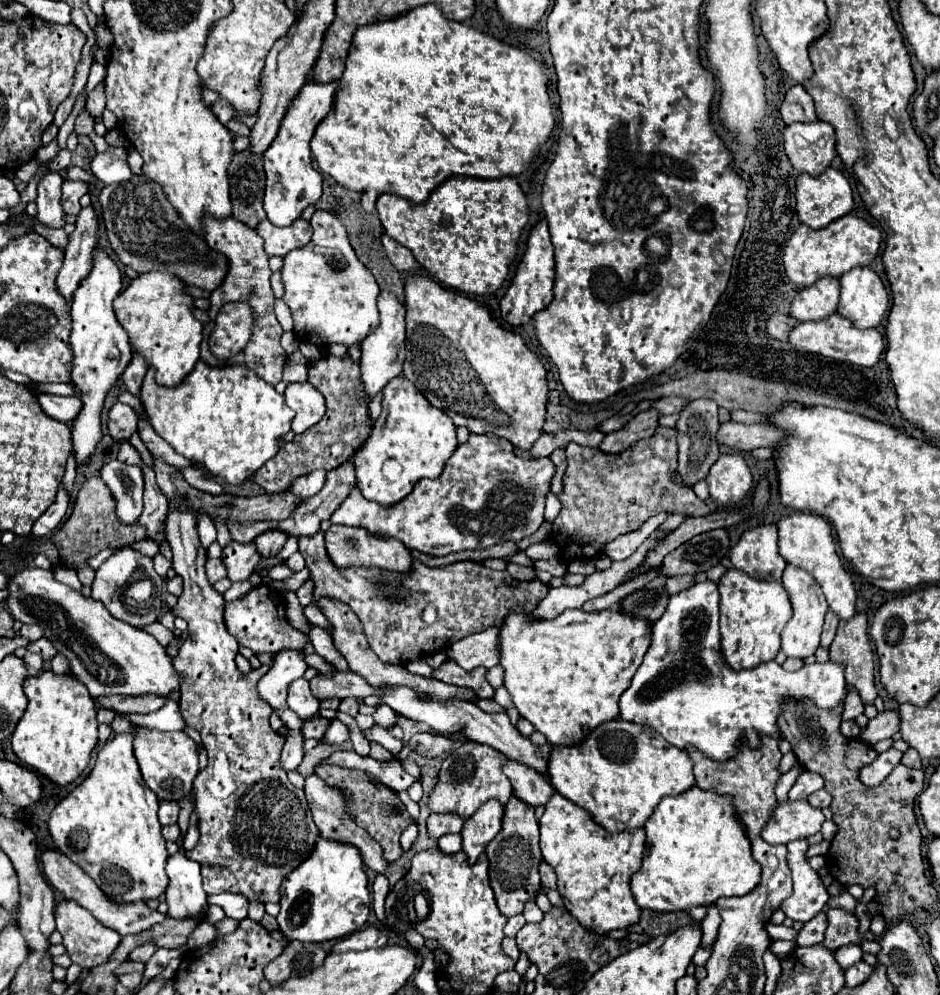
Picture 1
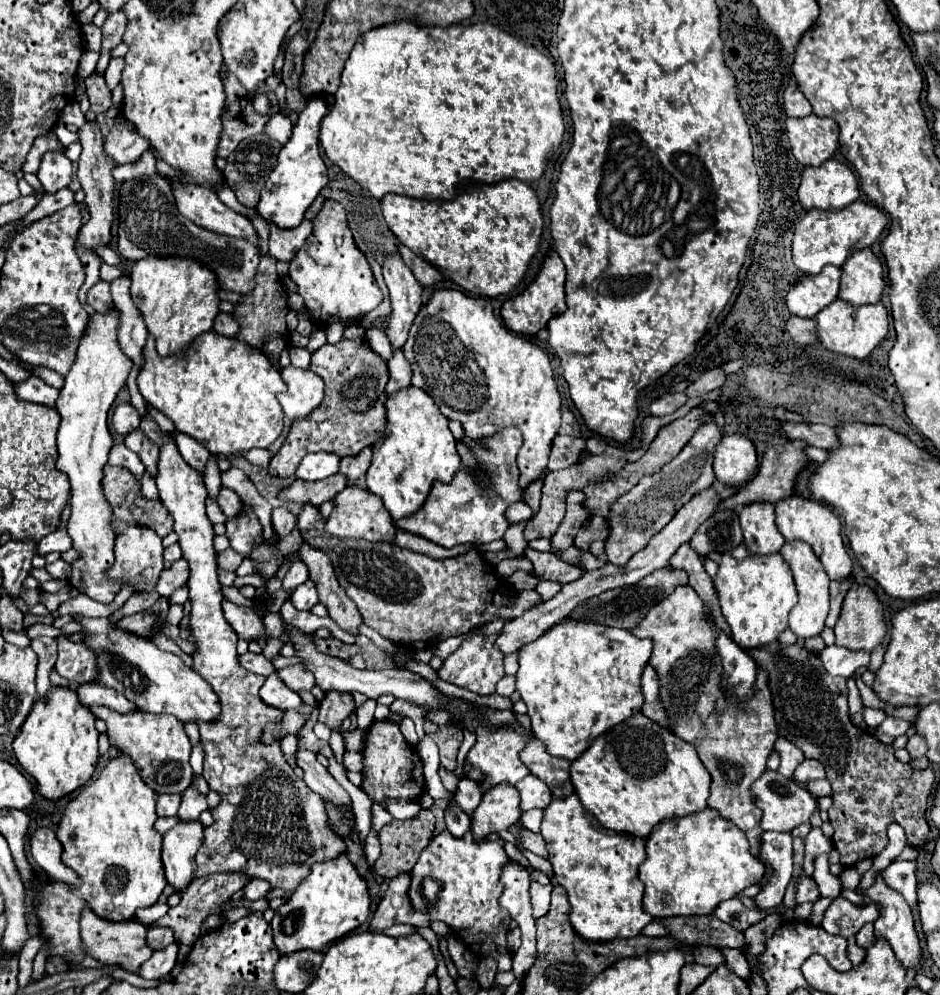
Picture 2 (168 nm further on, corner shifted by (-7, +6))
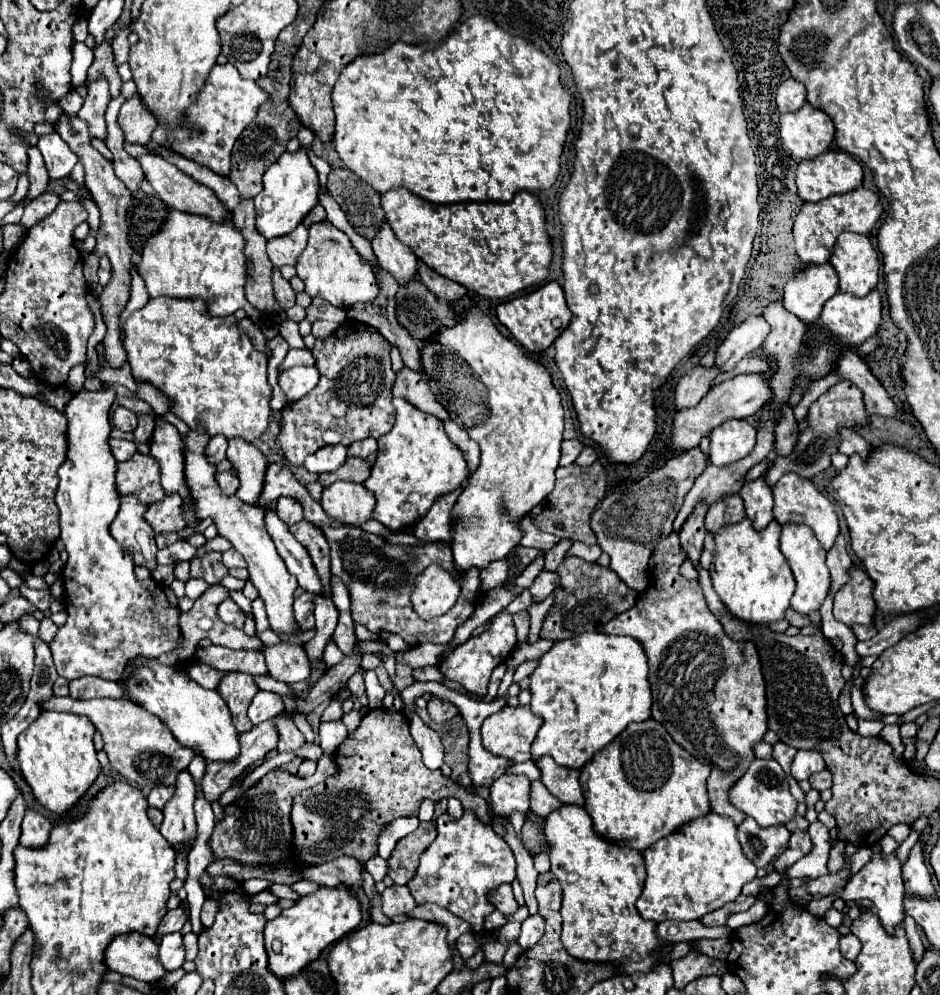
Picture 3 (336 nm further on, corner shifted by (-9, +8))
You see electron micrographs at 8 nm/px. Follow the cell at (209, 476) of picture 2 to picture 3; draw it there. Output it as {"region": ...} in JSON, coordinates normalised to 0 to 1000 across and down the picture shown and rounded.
{"region":[[[227,439],[220,447],[220,463],[222,467],[231,467],[239,461],[239,453],[241,453],[241,443],[237,443],[237,439]]]}

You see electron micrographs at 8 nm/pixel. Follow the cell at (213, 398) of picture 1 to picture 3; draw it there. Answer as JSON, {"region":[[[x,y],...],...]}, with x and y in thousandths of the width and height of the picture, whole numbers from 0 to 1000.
{"region":[[[167,298],[144,313],[133,325],[133,353],[146,385],[161,385],[182,401],[182,415],[197,423],[205,433],[214,429],[222,439],[239,437],[241,441],[256,439],[269,445],[286,431],[288,419],[288,387],[284,385],[284,357],[267,347],[267,341],[252,331],[252,321],[220,319],[218,303]]]}

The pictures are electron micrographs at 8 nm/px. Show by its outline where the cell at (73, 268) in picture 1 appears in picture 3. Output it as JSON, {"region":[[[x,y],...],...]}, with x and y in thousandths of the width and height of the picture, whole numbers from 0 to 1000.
{"region":[[[105,79],[101,83],[95,83],[95,93],[90,97],[90,104],[86,108],[86,112],[82,114],[84,120],[93,122],[95,132],[99,138],[114,142],[114,126],[112,126],[112,110],[118,102],[116,95],[116,85],[114,81]]]}

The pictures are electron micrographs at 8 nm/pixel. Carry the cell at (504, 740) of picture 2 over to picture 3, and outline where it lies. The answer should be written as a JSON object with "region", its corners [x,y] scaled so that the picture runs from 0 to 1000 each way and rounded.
{"region":[[[563,709],[541,711],[518,721],[512,729],[514,751],[539,765],[556,767],[565,763],[565,749],[569,745],[576,723],[571,723]]]}

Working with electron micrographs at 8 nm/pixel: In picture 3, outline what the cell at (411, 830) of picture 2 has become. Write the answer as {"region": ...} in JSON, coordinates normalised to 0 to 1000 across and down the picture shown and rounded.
{"region":[[[448,825],[444,835],[429,841],[422,851],[418,853],[416,861],[412,863],[414,875],[412,879],[422,889],[433,889],[433,885],[441,879],[446,869],[446,859],[459,849],[459,845],[465,841],[463,829],[459,825]]]}

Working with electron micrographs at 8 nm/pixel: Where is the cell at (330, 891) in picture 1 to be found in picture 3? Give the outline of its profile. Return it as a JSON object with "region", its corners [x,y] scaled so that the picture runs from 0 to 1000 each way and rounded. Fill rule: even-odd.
{"region":[[[341,889],[335,897],[329,897],[314,906],[312,912],[301,914],[297,922],[286,926],[282,930],[282,952],[286,960],[286,974],[297,982],[305,984],[316,980],[329,966],[337,964],[346,952],[361,946],[376,934],[380,934],[384,928],[384,908],[380,902],[371,895],[371,891],[346,891]],[[297,944],[301,948],[301,954],[297,958],[290,956],[288,948]]]}

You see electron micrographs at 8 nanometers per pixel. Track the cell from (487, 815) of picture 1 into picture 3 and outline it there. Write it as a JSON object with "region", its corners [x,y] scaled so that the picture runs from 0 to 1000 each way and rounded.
{"region":[[[533,779],[522,793],[522,813],[531,821],[563,815],[563,781],[559,779]]]}

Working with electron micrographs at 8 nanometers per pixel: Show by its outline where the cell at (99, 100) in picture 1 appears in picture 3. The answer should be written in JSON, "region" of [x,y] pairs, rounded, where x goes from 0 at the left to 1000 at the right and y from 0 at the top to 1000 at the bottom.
{"region":[[[129,29],[122,33],[122,41],[120,41],[120,55],[122,55],[122,65],[131,65],[135,63],[137,57],[137,41],[135,41],[137,29]]]}

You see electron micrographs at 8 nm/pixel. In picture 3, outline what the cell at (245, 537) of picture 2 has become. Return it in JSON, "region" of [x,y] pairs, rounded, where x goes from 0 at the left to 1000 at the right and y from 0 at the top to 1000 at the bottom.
{"region":[[[244,443],[241,461],[250,469],[252,479],[256,483],[256,489],[250,497],[265,508],[273,508],[284,473],[282,459],[271,447],[259,447],[259,443]]]}

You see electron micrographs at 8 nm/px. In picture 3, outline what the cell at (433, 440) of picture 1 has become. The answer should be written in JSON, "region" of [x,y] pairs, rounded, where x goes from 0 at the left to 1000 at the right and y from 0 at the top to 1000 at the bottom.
{"region":[[[418,401],[418,409],[422,413],[422,423],[418,431],[403,441],[401,461],[386,487],[401,502],[399,522],[414,532],[431,532],[444,526],[467,497],[493,487],[499,473],[493,455],[480,445],[465,419],[450,415],[429,401]]]}

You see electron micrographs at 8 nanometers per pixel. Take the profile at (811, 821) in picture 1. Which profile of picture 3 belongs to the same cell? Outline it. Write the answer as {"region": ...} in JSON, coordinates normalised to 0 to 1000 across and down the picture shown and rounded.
{"region":[[[803,763],[797,769],[793,781],[788,781],[788,785],[778,791],[776,803],[782,807],[784,813],[801,821],[810,831],[837,829],[848,819],[848,803],[841,799],[837,779],[824,763]]]}

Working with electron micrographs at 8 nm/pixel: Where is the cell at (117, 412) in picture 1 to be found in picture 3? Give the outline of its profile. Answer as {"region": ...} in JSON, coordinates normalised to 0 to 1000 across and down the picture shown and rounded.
{"region":[[[124,409],[120,415],[120,427],[129,433],[141,433],[146,427],[146,417],[133,409]]]}

